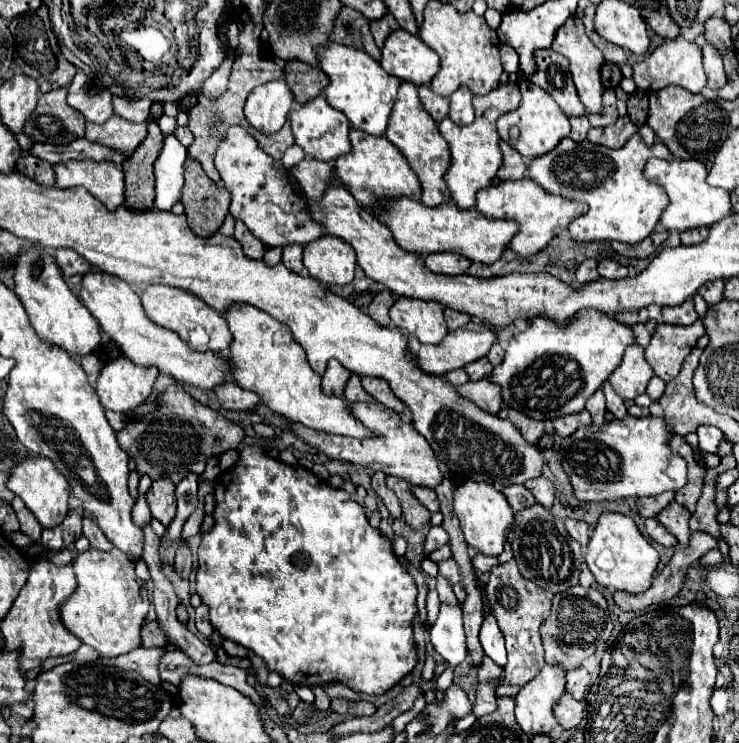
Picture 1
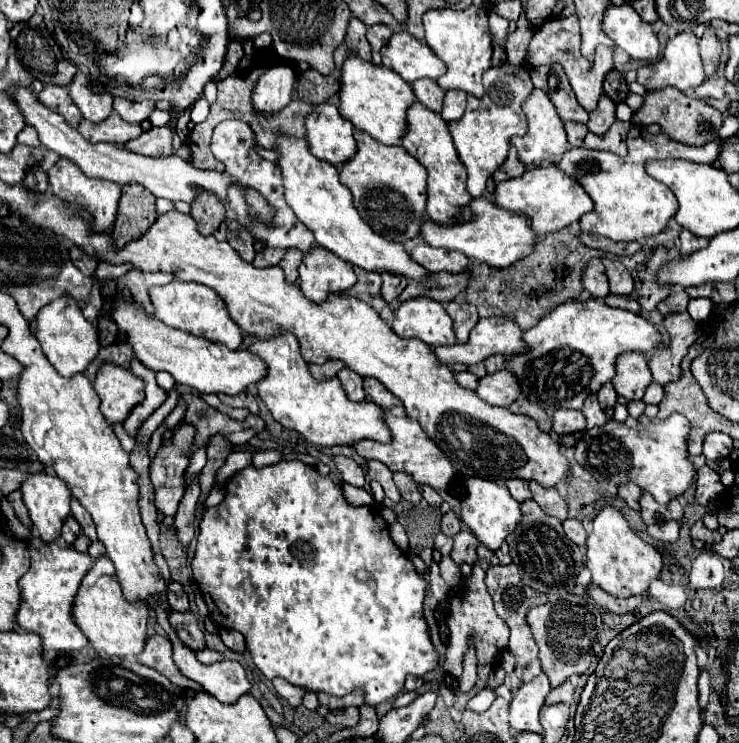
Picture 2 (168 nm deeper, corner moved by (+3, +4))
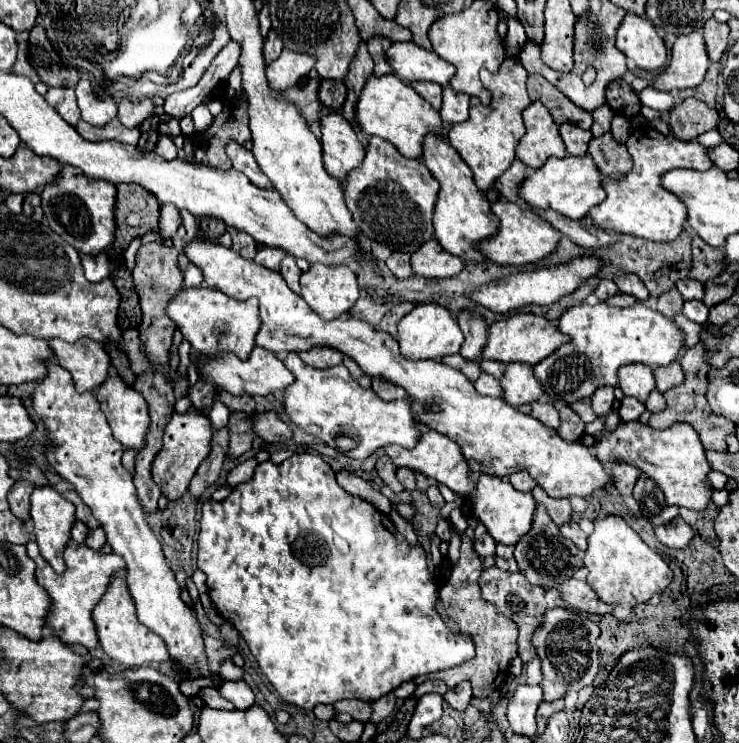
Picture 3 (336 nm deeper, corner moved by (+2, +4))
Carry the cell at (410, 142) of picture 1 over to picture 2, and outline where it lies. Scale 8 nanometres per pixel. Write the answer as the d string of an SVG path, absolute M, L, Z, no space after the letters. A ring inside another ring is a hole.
M415 103L409 113L407 113L407 137L403 137L403 147L407 149L407 153L411 153L429 173L427 179L427 217L439 225L453 225L457 223L465 223L473 219L471 213L471 195L467 193L465 181L467 181L467 171L465 165L459 161L459 155L455 153L447 123L441 119L439 113L429 111L425 105Z

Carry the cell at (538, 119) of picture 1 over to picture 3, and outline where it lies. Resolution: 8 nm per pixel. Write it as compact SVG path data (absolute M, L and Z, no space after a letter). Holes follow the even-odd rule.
M532 101L528 109L524 109L522 117L524 117L526 133L516 147L516 157L522 163L538 169L550 157L562 159L568 155L556 121L540 101Z

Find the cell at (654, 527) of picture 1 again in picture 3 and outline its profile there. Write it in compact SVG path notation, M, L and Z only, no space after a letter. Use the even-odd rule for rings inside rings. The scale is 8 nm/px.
M676 517L672 523L668 525L662 525L662 527L656 527L656 537L668 545L668 547L676 547L676 549L682 549L688 545L688 541L692 539L692 527L682 519L682 517Z

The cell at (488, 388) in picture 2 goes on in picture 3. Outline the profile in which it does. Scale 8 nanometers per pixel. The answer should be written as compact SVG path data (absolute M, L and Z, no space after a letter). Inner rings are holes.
M508 363L500 379L500 387L502 399L512 407L536 401L542 395L540 383L536 381L536 377L532 377L532 367L526 363Z

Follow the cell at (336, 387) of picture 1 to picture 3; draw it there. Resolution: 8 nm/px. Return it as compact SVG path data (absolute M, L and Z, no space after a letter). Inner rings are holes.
M316 347L312 351L300 353L300 359L304 359L308 365L316 369L328 369L328 367L342 363L342 353L336 349L328 349L328 347Z

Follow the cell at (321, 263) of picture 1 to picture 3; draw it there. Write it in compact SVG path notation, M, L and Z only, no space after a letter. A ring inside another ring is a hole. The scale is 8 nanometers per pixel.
M314 263L300 277L302 297L322 319L330 321L350 311L358 299L358 283L346 265Z

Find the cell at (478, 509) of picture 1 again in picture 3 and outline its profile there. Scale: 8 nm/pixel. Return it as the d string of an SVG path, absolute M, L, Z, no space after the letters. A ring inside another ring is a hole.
M480 475L474 491L474 517L488 529L492 539L502 545L516 545L524 533L528 533L532 525L532 513L536 509L536 501L530 493L516 491L508 479L492 477L492 475Z

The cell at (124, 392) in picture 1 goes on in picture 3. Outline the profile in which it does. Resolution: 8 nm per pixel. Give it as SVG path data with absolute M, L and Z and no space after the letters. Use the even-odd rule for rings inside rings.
M118 375L108 377L100 389L96 389L96 399L110 423L112 435L124 447L142 449L144 433L148 429L148 405L144 397L130 385L126 385Z

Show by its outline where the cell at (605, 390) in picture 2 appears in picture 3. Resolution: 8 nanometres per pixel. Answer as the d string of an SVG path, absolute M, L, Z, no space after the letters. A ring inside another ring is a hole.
M600 387L592 395L592 409L598 415L608 413L612 409L612 403L614 403L614 387Z

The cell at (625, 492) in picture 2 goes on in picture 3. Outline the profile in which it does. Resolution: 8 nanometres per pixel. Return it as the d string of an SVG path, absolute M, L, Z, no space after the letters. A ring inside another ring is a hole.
M612 465L612 479L622 497L632 495L632 489L640 477L640 471L632 465Z

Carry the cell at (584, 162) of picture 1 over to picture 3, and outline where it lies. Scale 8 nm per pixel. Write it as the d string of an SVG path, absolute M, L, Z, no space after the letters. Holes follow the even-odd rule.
M636 129L626 141L626 147L632 155L634 167L626 175L618 179L602 179L602 187L606 191L604 203L590 209L590 219L596 227L604 231L616 231L626 233L650 241L672 241L682 231L682 223L686 221L686 205L670 195L660 185L660 175L674 167L690 167L698 171L708 171L714 163L708 157L708 147L700 145L698 141L680 141L674 135L662 135L656 129ZM682 151L682 153L676 153ZM676 155L680 157L680 163Z

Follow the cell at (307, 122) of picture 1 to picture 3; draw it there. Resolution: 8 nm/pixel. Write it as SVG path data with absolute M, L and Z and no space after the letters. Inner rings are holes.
M330 111L320 121L322 127L322 151L324 169L336 177L344 179L348 171L358 167L364 159L364 145L358 141L352 121L344 119L342 113Z

